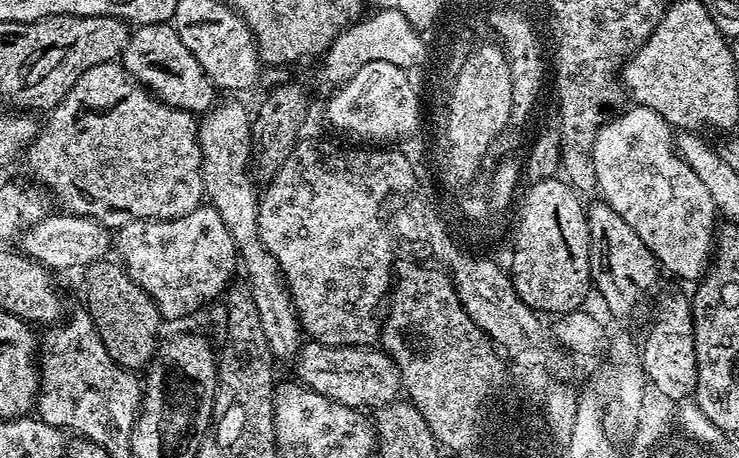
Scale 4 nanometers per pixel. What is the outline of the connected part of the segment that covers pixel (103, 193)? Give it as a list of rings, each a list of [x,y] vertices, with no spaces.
[[[119,63],[90,66],[90,70],[74,82],[66,98],[62,98],[62,102],[58,102],[47,116],[48,121],[39,125],[36,137],[26,149],[28,172],[37,185],[51,193],[54,200],[56,195],[65,213],[85,216],[115,230],[135,220],[173,220],[201,207],[205,195],[200,173],[197,117],[160,103]]]

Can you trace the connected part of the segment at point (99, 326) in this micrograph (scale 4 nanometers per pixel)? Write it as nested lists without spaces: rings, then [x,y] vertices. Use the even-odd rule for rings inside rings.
[[[112,258],[95,260],[83,269],[84,300],[88,316],[101,336],[110,358],[120,368],[143,369],[153,359],[161,339],[162,317],[156,303],[128,276],[124,265]]]

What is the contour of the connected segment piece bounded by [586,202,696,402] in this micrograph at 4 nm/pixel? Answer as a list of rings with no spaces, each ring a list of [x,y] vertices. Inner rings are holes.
[[[589,203],[586,211],[590,274],[595,291],[596,288],[600,291],[605,306],[616,316],[632,316],[644,308],[648,325],[638,351],[647,379],[659,395],[669,396],[677,402],[683,402],[687,396],[689,399],[696,391],[694,326],[689,297],[663,280],[665,277],[654,253],[608,204]]]

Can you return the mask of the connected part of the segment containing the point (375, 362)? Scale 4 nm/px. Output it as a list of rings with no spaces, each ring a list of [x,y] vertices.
[[[309,339],[301,343],[294,357],[295,379],[310,390],[328,399],[337,400],[352,408],[377,408],[391,404],[401,395],[400,371],[388,353],[376,346],[351,348],[350,346],[326,346]]]

